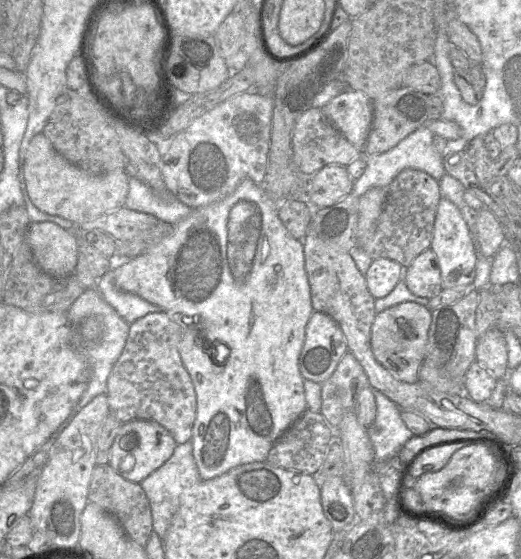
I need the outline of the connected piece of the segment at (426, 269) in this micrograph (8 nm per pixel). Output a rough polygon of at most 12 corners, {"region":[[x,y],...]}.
{"region":[[430,247],[404,269],[406,286],[430,299],[442,290]]}

